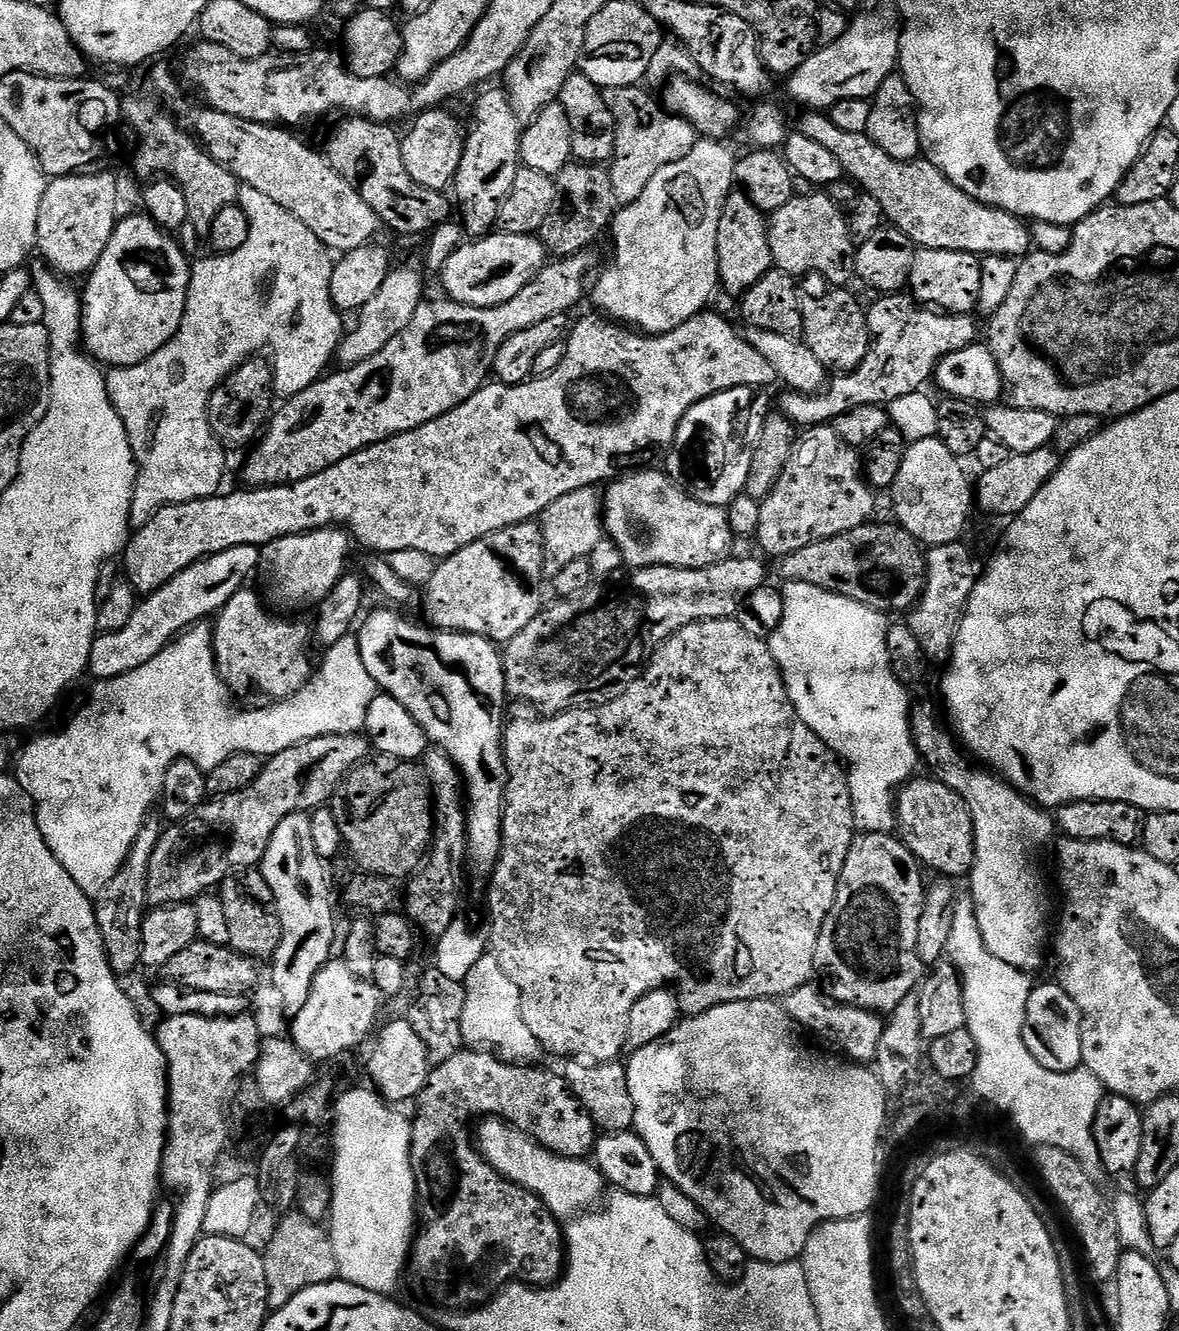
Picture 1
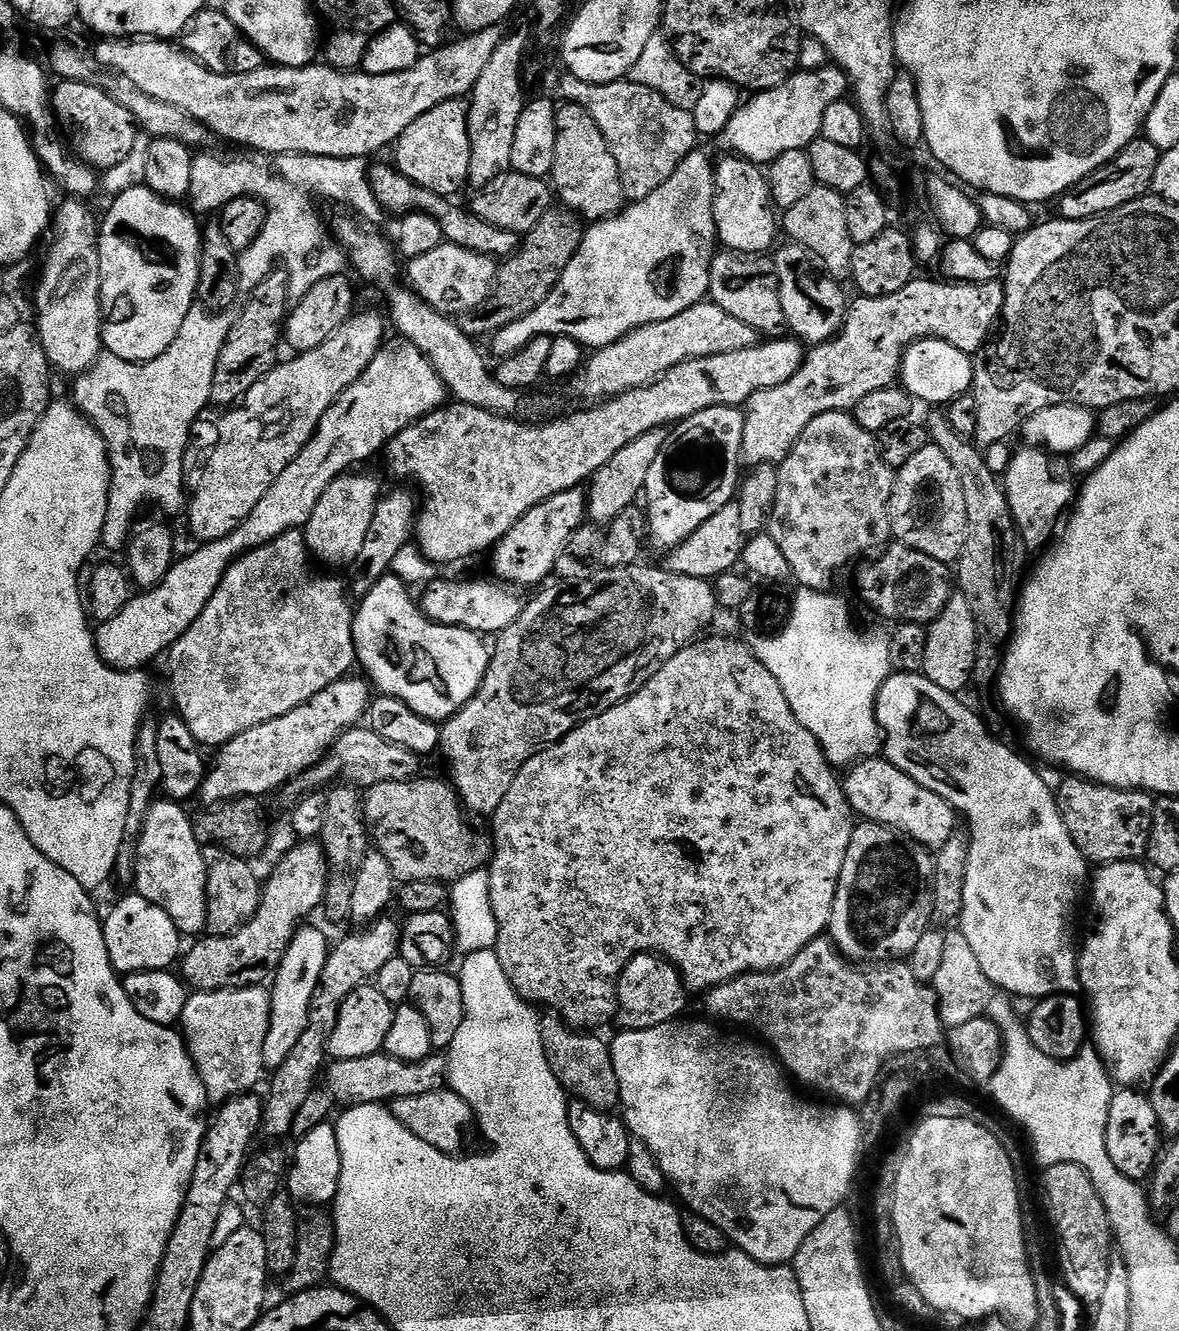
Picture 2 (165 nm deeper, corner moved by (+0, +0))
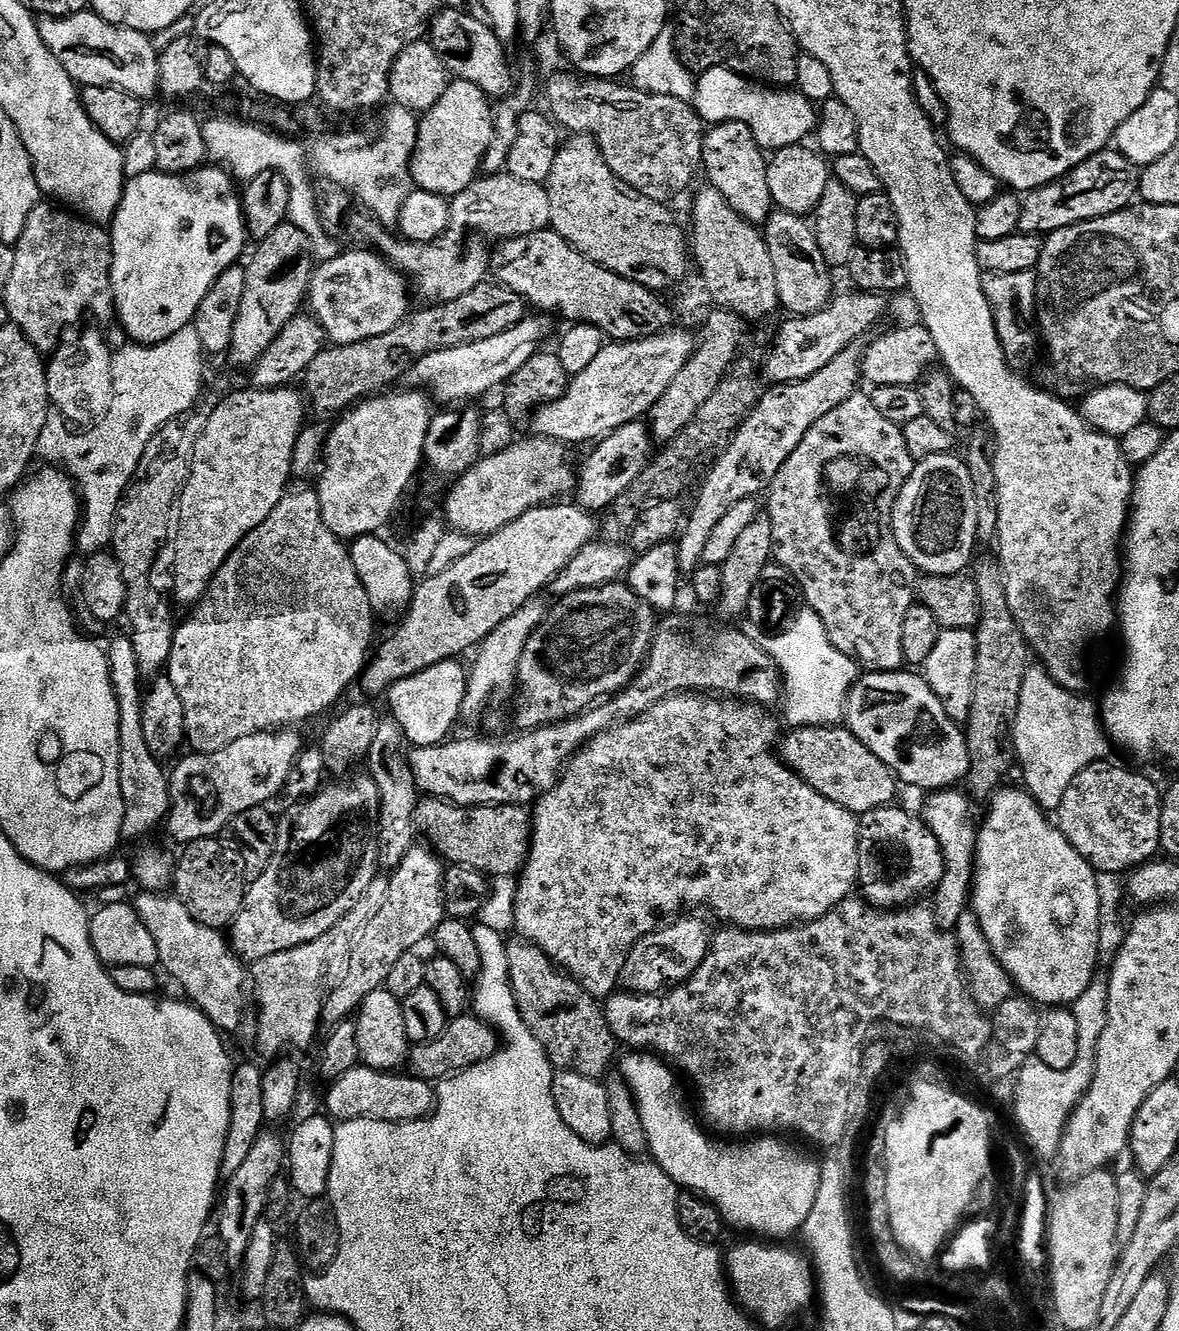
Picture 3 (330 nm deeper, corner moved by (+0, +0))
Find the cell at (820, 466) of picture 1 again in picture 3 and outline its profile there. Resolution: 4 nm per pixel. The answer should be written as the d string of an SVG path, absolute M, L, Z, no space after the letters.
M853 394L830 414L818 418L814 426L798 442L795 450L786 458L766 489L768 509L766 515L772 527L772 554L775 563L781 564L795 578L807 607L813 608L826 626L830 642L842 654L846 654L857 665L877 672L890 672L904 664L902 654L902 618L914 602L914 585L918 579L918 569L902 554L898 542L892 535L884 534L876 540L876 520L872 515L876 508L868 504L864 512L868 517L857 528L848 532L848 552L840 545L836 533L836 500L832 497L832 484L828 481L828 467L831 464L848 464L848 488L856 492L860 487L880 488L885 484L891 490L899 490L910 478L917 466L910 450L906 450L906 440L901 425L890 422L878 414L871 395Z

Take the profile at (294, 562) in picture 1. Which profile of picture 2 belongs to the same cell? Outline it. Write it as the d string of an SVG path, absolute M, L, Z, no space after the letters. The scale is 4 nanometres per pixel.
M345 474L339 476L334 482L330 482L328 489L318 498L318 506L314 506L314 514L310 514L307 524L302 531L304 540L308 543L308 551L313 557L316 556L324 564L344 564L351 566L354 558L358 558L362 550L366 533L370 531L370 521L374 518L376 504L380 501L382 487L372 476L352 476L356 474Z

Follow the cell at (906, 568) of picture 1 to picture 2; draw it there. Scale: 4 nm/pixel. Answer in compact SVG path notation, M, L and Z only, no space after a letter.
M899 542L885 547L872 559L876 558L869 564L857 563L855 568L856 592L878 615L891 622L927 626L946 610L946 602L954 595L954 576L949 565Z

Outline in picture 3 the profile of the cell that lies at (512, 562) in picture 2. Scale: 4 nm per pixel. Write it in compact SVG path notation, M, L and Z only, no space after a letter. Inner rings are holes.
M635 422L616 428L595 445L597 447L578 468L574 496L581 508L593 513L603 513L642 474L647 466L654 444L647 423ZM652 448L652 449L651 449ZM649 451L649 452L648 452ZM577 496L577 497L576 497Z

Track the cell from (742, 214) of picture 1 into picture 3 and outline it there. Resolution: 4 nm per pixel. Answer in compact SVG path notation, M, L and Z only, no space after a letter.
M726 121L721 124L711 125L704 133L704 141L702 142L702 172L708 175L707 183L722 194L722 198L726 198L726 202L730 202L730 206L734 206L734 210L738 210L738 214L742 214L742 218L746 218L752 224L757 226L763 225L764 221L771 216L773 203L770 196L770 189L767 186L767 166L769 157L764 149L760 148L758 142L751 133L750 126L744 122Z

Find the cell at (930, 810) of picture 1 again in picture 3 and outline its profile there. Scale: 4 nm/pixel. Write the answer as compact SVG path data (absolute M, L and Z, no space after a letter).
M825 726L822 728L792 728L779 741L778 755L786 767L801 776L809 786L818 790L822 798L830 798L838 806L857 814L863 814L878 808L887 808L896 796L898 777L865 746L853 732L844 726Z

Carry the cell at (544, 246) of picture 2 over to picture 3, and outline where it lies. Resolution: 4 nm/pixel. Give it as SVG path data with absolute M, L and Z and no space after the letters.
M495 282L479 284L474 290L462 294L462 298L424 306L421 312L413 311L401 324L394 326L394 330L386 330L386 334L378 334L378 338L325 347L303 372L303 391L311 407L313 404L318 411L343 413L353 404L395 385L392 383L406 372L404 356L415 362L431 352L494 338L494 334L502 334L502 330L510 330L510 326L525 319L524 311L524 299L509 288Z

